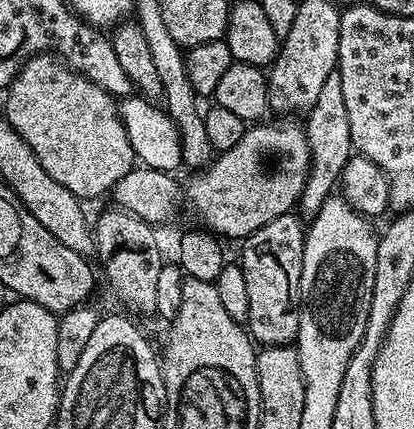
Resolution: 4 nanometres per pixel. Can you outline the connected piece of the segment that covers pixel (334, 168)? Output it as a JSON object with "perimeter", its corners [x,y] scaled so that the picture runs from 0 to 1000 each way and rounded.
{"perimeter":[[[814,163],[792,175],[771,228],[763,231],[756,249],[742,256],[734,298],[749,352],[749,389],[746,408],[739,410],[734,445],[720,462],[717,485],[742,506],[756,506],[790,462],[804,452],[812,429],[824,420],[829,392],[838,385],[838,375],[855,352],[848,333],[841,254],[833,247],[831,212]]]}

